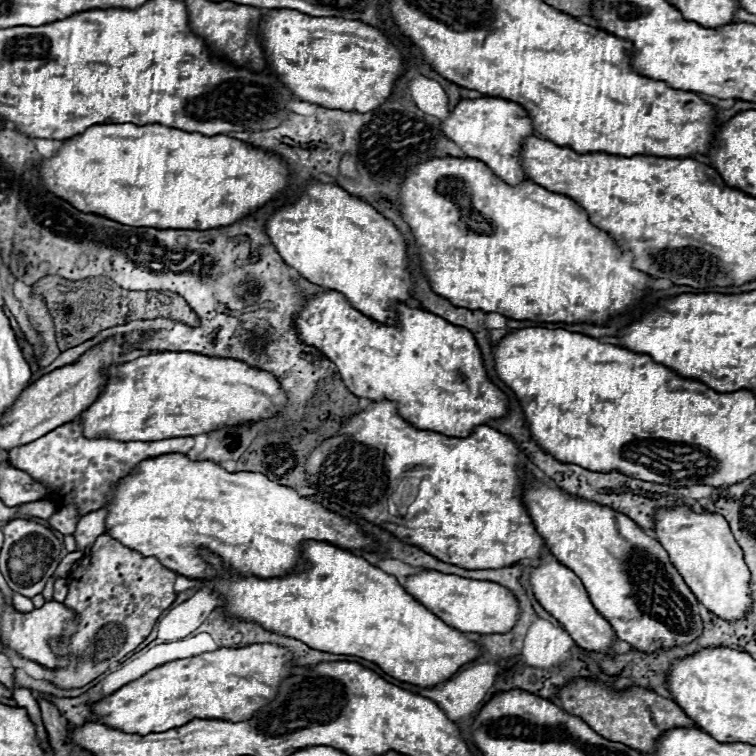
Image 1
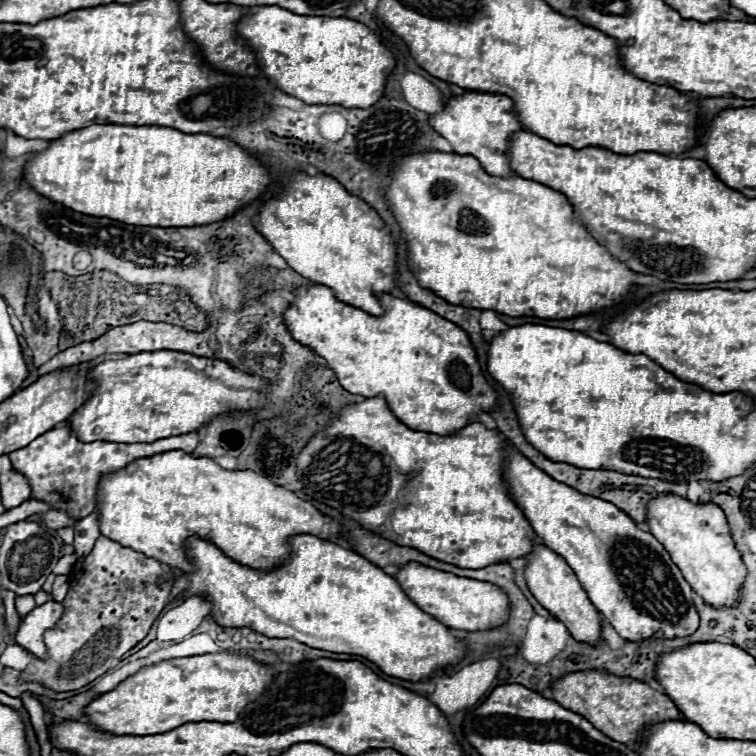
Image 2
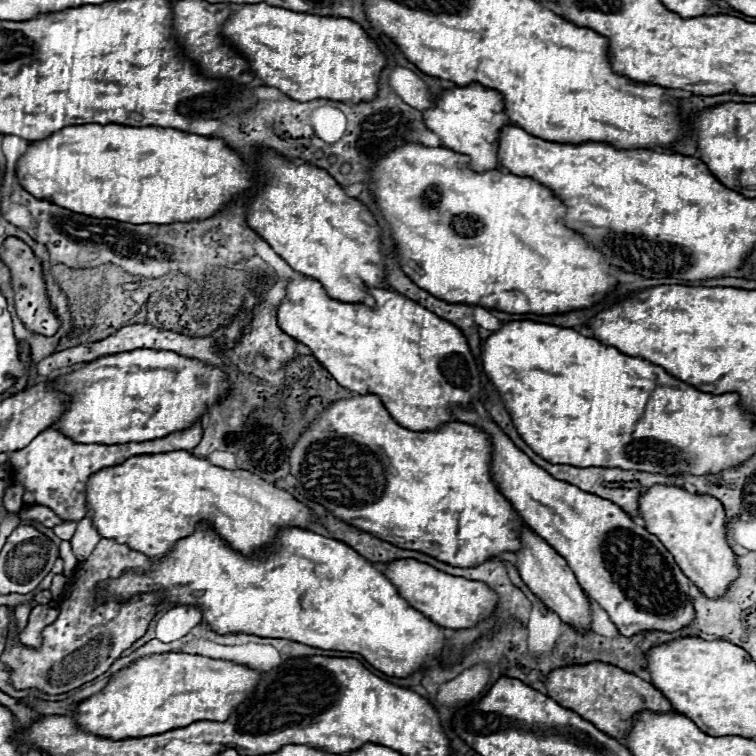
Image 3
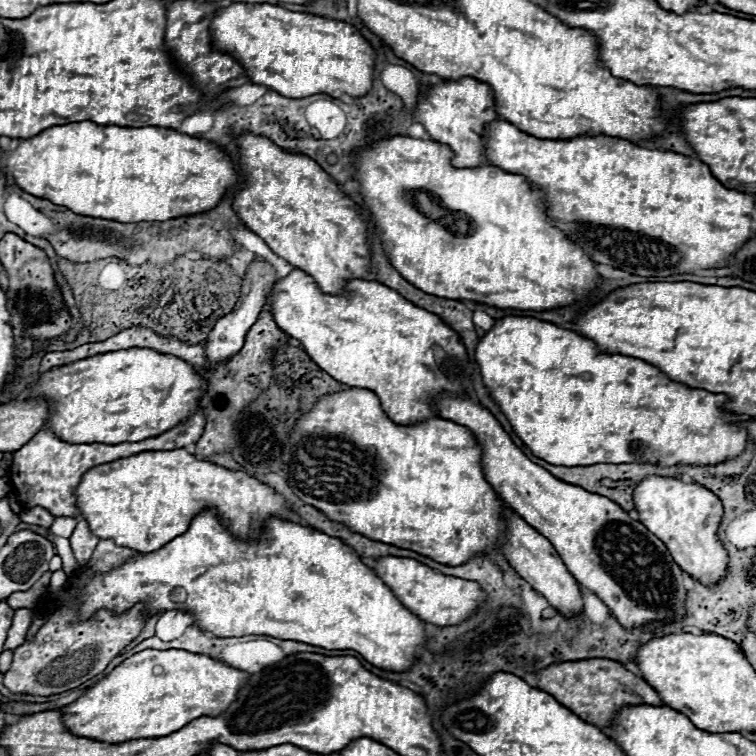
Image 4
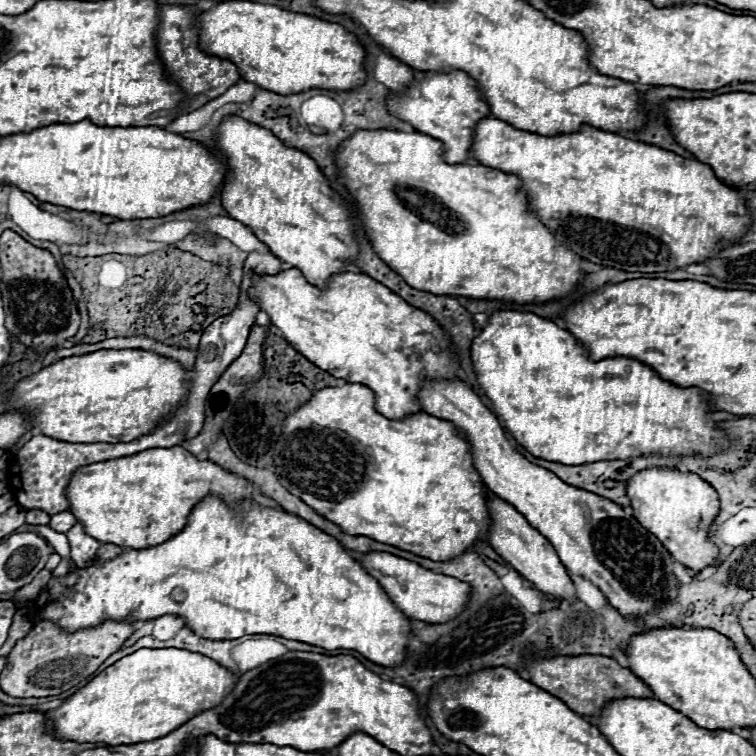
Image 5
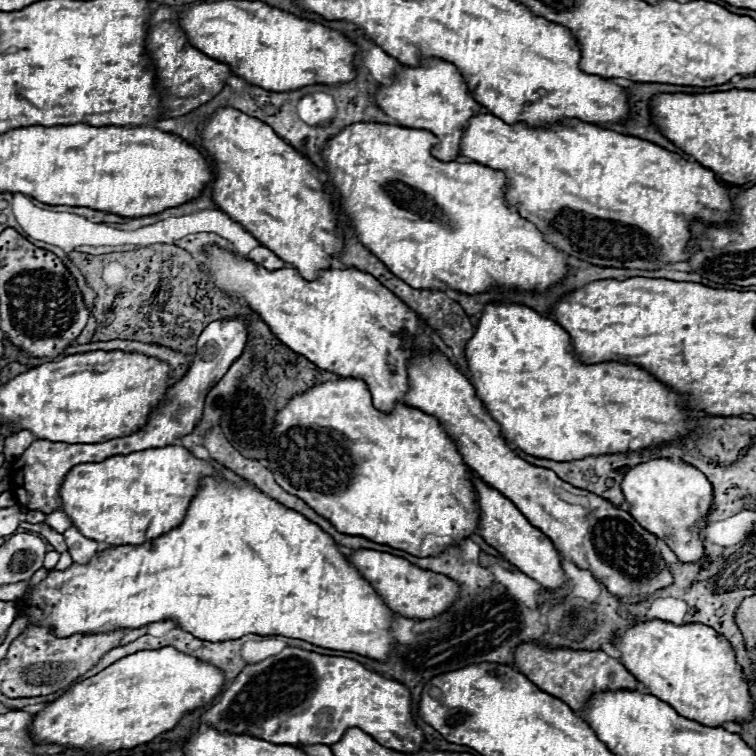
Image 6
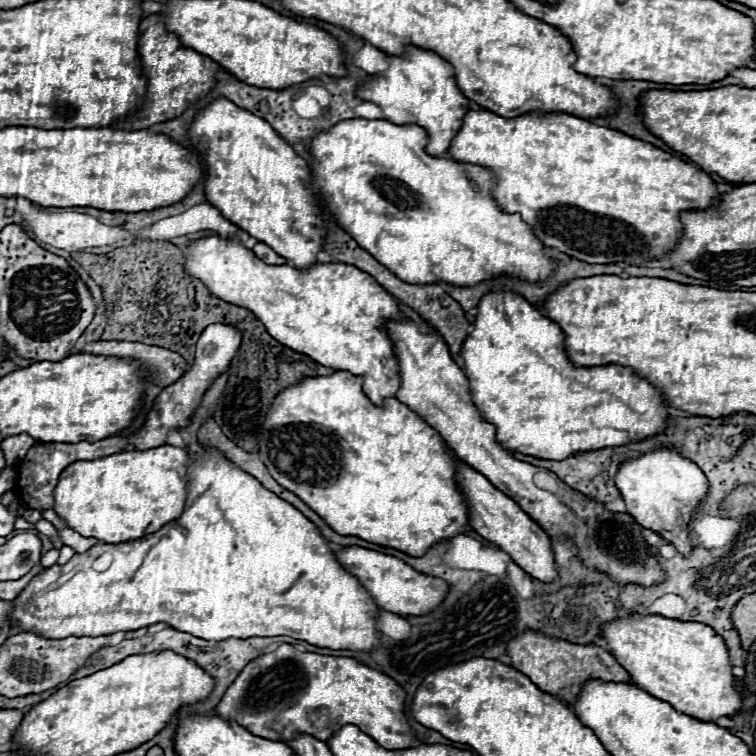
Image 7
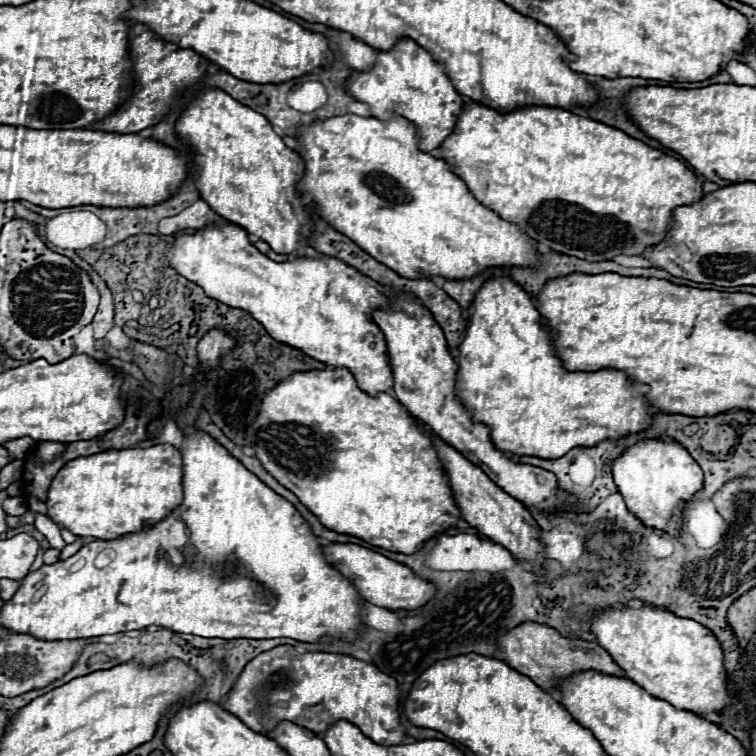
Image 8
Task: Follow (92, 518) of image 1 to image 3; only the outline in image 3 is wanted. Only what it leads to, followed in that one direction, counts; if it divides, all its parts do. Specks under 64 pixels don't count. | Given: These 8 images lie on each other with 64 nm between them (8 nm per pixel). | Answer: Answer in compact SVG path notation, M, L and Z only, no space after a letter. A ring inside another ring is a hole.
M86 516L84 520L78 522L76 534L74 534L72 540L70 540L70 542L72 542L72 552L74 552L74 556L76 556L78 560L86 560L86 558L92 554L92 550L96 548L98 540L100 540L100 534L98 534L96 528L92 526L92 520Z

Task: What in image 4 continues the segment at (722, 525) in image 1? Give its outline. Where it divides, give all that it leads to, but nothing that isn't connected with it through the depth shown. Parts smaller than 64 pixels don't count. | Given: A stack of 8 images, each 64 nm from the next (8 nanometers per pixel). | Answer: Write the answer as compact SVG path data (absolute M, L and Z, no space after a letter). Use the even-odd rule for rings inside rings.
M646 476L634 486L632 496L640 522L666 544L682 570L702 584L716 584L718 578L726 576L728 552L716 536L722 520L722 502L712 490L680 478Z

